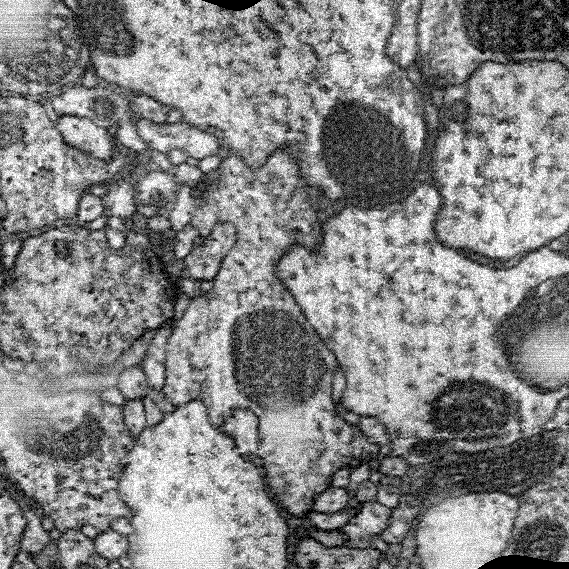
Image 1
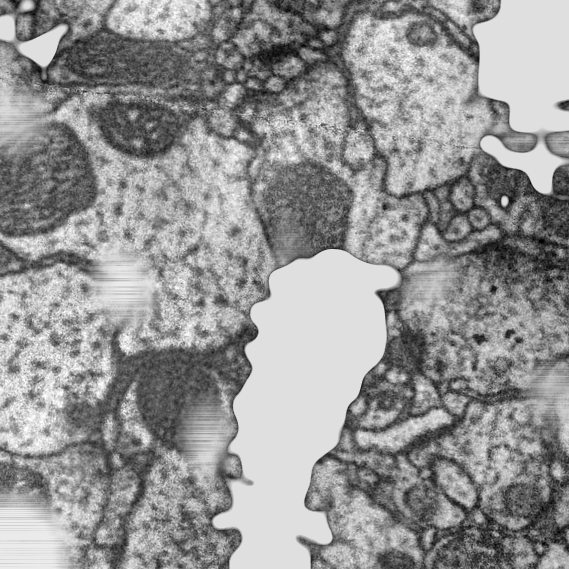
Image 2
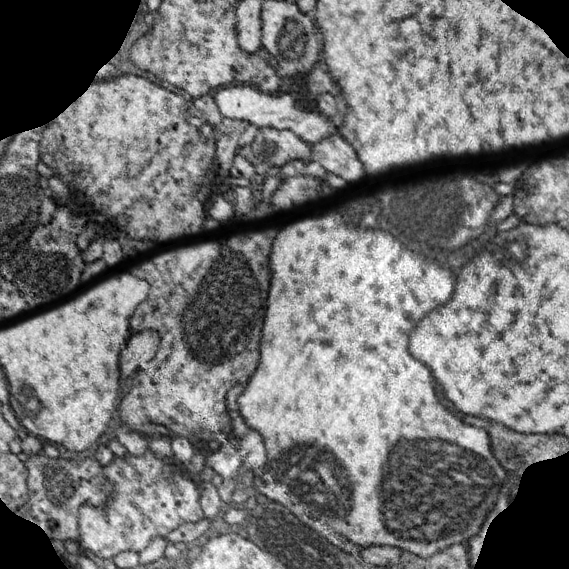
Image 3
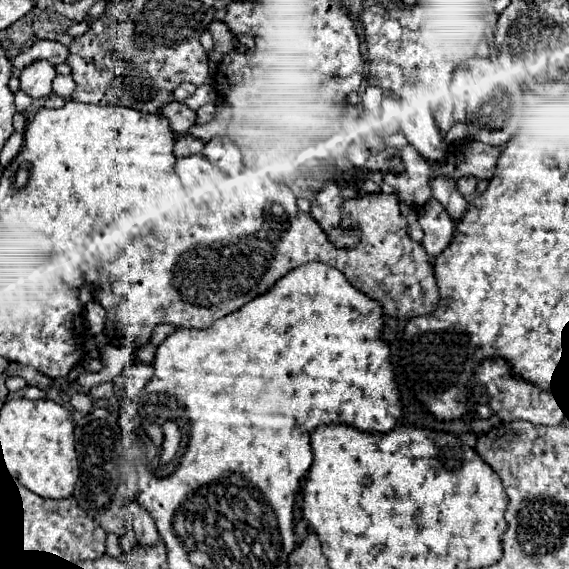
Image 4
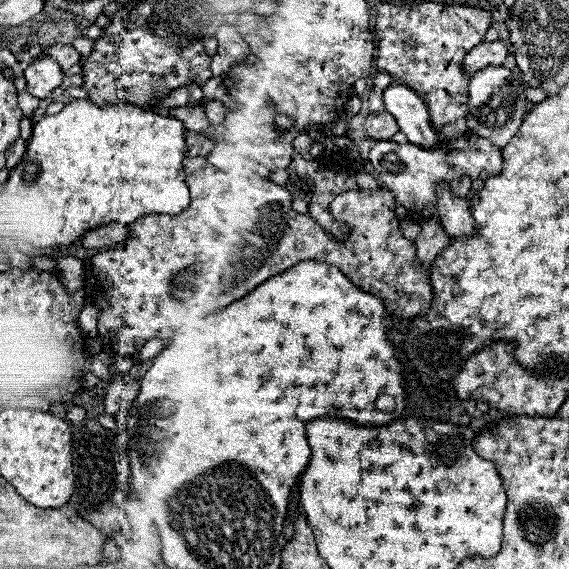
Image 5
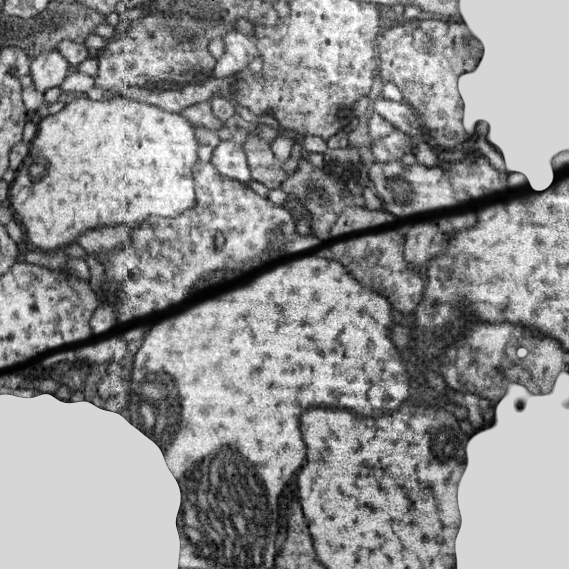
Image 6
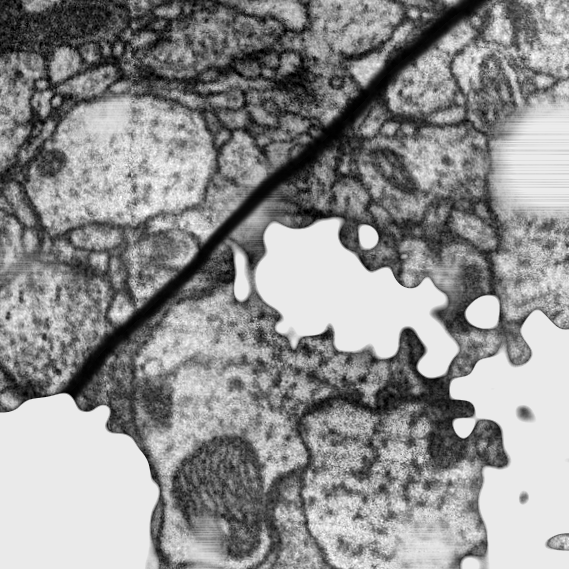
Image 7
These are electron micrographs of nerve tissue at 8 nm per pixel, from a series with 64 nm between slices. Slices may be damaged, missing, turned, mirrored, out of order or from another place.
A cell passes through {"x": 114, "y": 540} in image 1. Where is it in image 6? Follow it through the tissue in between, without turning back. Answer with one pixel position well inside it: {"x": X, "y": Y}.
{"x": 49, "y": 71}

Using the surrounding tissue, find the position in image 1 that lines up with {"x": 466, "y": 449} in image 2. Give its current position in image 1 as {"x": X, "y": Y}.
{"x": 71, "y": 165}

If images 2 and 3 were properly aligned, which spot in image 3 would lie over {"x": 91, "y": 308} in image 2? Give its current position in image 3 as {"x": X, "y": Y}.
{"x": 455, "y": 350}

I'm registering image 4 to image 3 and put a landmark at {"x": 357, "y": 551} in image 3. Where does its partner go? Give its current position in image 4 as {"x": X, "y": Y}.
{"x": 132, "y": 515}

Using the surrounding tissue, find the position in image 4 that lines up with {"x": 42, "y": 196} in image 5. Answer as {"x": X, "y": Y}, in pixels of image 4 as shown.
{"x": 38, "y": 192}

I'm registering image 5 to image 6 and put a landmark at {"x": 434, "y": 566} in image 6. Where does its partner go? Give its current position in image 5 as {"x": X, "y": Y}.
{"x": 438, "y": 565}

